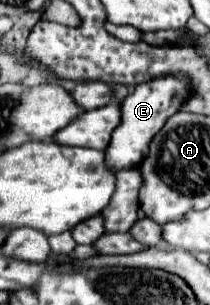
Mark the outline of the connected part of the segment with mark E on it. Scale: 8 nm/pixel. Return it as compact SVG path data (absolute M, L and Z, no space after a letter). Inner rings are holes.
M169 74L139 84L121 104L121 116L123 116L121 124L117 126L117 130L113 130L111 142L105 150L105 164L109 166L109 170L119 172L125 166L139 166L141 160L145 158L145 148L149 146L153 136L163 128L165 120L179 110L181 100L185 100L187 94L189 94L189 80L183 74Z

